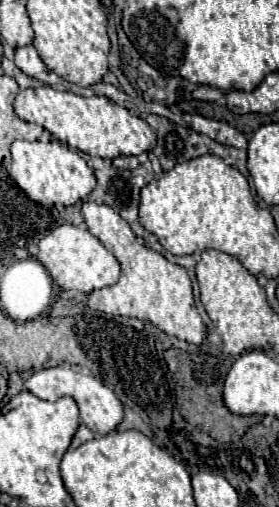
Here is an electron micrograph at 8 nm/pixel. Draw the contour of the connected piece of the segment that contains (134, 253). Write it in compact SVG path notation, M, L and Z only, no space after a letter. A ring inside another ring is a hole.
M83 201L81 215L87 223L87 229L121 263L121 279L111 287L89 293L87 305L95 311L103 311L107 319L133 327L135 330L141 331L145 323L153 323L159 331L165 331L159 332L159 334L164 334L163 339L159 334L155 335L156 348L157 351L162 351L158 352L161 356L168 349L166 346L173 345L174 337L177 337L178 340L183 339L187 343L201 343L205 339L205 325L193 303L193 287L191 287L191 279L187 271L181 265L169 263L163 255L147 249L145 245L139 245L129 223L121 219L121 215L117 215L109 205ZM105 313L116 316L107 316Z

